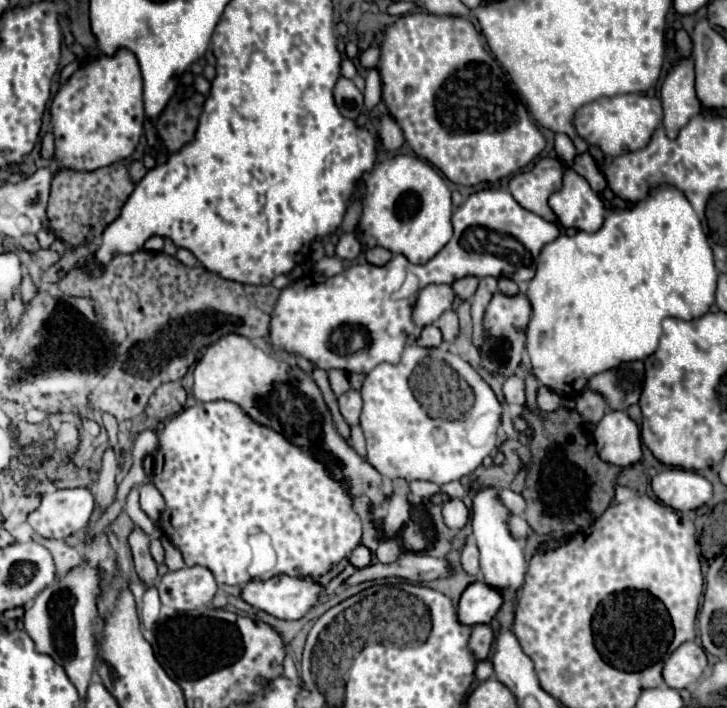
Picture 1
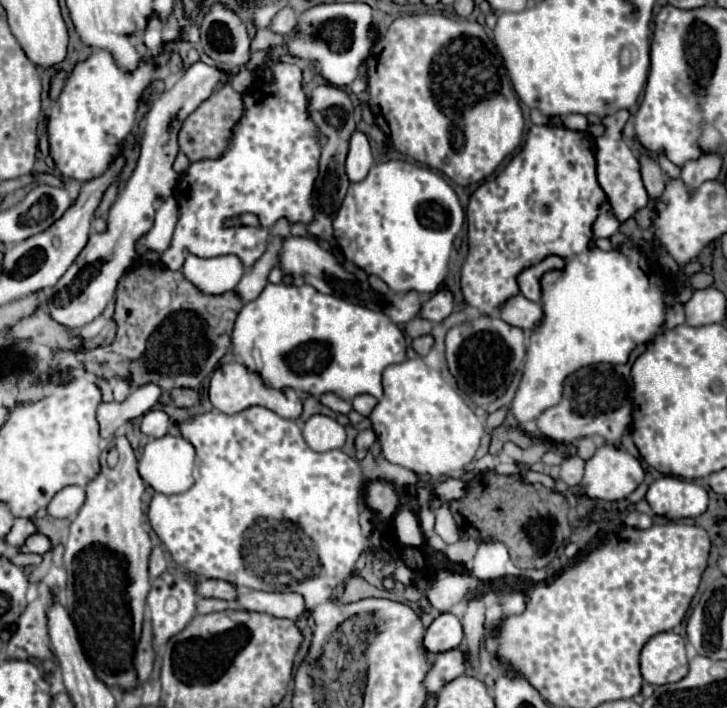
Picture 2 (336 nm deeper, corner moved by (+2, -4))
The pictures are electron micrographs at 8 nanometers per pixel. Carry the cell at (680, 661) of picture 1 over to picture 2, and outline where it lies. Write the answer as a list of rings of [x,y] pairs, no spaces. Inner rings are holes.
[[[675,632],[653,636],[641,650],[641,674],[653,686],[677,682],[689,672],[685,640]]]

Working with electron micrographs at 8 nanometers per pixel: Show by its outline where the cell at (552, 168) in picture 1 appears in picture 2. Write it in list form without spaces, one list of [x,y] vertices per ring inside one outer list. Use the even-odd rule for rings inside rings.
[[[531,126],[523,150],[503,168],[503,172],[499,172],[495,178],[487,180],[487,182],[483,182],[483,184],[471,194],[471,202],[469,202],[469,208],[467,208],[469,246],[471,246],[471,248],[469,248],[469,256],[467,256],[465,264],[463,264],[460,278],[461,290],[463,290],[465,302],[467,302],[469,306],[479,308],[481,314],[493,314],[493,312],[497,312],[497,308],[499,308],[509,296],[519,294],[515,276],[517,276],[523,268],[527,268],[527,266],[531,266],[531,264],[543,260],[543,258],[549,256],[549,254],[557,254],[557,256],[567,258],[567,260],[569,260],[569,258],[575,258],[575,256],[587,256],[587,254],[589,254],[589,242],[591,242],[591,236],[593,236],[593,234],[591,234],[591,224],[595,222],[597,214],[599,214],[601,210],[605,210],[605,208],[609,208],[609,202],[607,202],[607,198],[605,198],[603,190],[599,188],[597,178],[595,178],[595,142],[593,142],[593,138],[591,138],[589,134],[585,134],[585,132],[573,132],[573,130],[557,128],[557,126]],[[545,206],[551,206],[551,212],[549,212],[549,214],[545,212]]]

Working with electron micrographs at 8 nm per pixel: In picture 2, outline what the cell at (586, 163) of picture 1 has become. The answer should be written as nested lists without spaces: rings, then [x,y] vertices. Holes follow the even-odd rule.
[[[621,110],[613,116],[607,116],[603,118],[603,124],[607,128],[607,132],[595,140],[595,160],[597,160],[597,182],[601,184],[609,204],[611,204],[611,210],[613,214],[617,216],[619,222],[627,220],[629,216],[633,216],[635,210],[639,208],[645,208],[647,202],[649,202],[649,194],[641,182],[641,176],[639,176],[639,162],[637,158],[633,156],[633,152],[629,150],[629,146],[623,142],[623,136],[621,136],[621,130],[625,126],[629,118],[629,112],[627,110]]]

